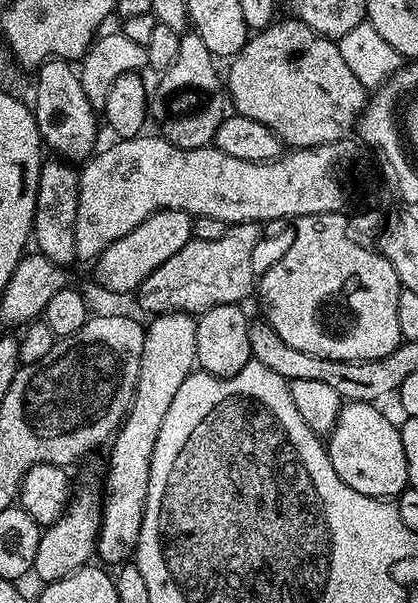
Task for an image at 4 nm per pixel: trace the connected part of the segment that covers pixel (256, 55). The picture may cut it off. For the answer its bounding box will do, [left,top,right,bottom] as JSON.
[227,18,367,149]

